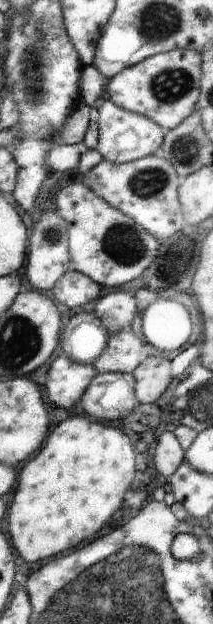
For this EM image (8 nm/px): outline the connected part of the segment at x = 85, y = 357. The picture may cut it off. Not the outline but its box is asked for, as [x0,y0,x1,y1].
[62,312,110,364]

